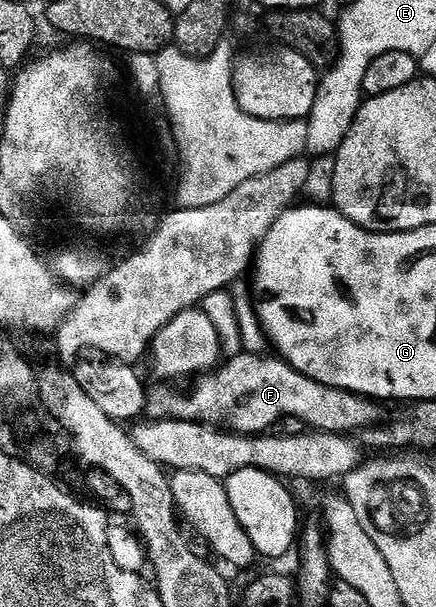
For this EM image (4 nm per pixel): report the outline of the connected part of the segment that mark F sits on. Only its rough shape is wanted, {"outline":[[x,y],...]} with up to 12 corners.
{"outline":[[280,358],[226,359],[190,392],[157,386],[152,420],[242,436],[279,418],[360,434],[382,405]]}

